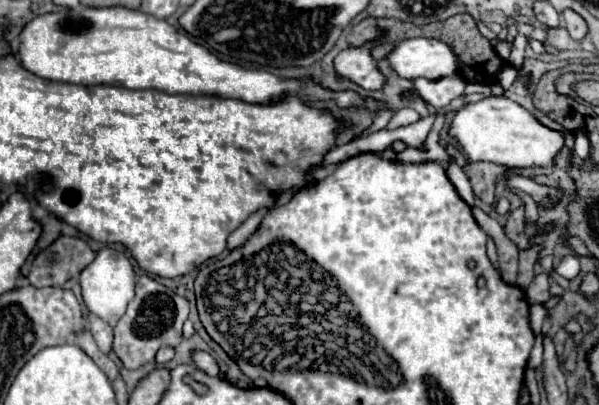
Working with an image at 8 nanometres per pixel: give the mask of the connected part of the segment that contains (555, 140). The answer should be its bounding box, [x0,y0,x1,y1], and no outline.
[448,96,564,168]

